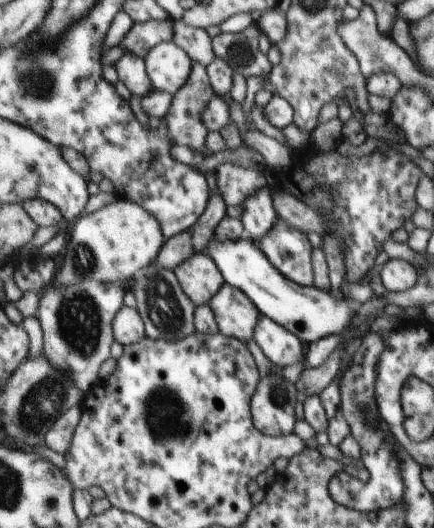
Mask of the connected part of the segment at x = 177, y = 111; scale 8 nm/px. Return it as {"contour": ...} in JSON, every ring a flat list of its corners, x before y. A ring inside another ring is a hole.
{"contour":[[193,61,193,71,191,71,188,83,185,83,185,86,181,87,181,90,175,95,169,113,161,121,169,129,169,139,173,143,177,146,186,145,187,147,191,147,198,153,203,154,204,157,210,154,209,149,207,149,207,133,210,130,205,127,205,123,203,123,201,117,203,117,203,111,207,109,207,105,209,105,209,101,213,97,216,97,216,92,212,87,208,68,197,61]]}

